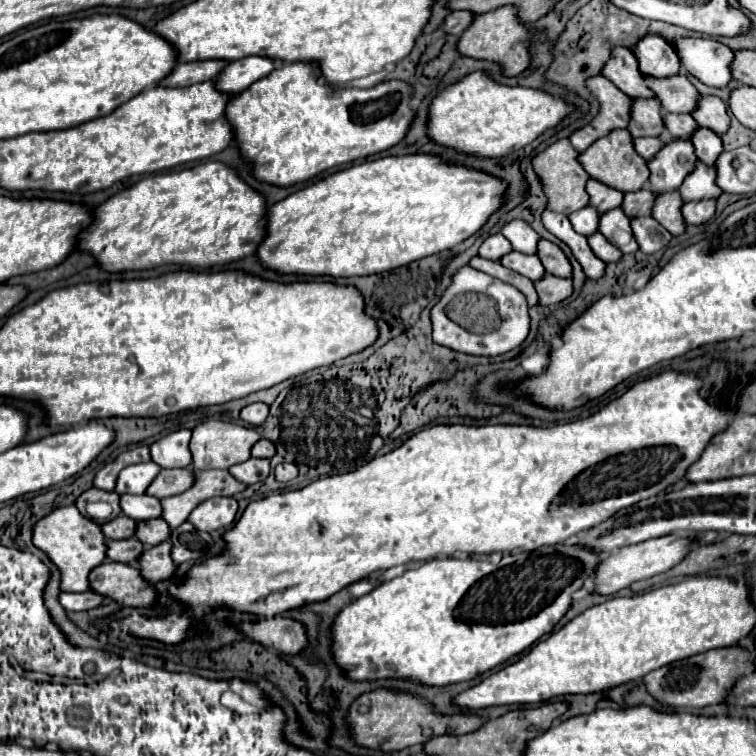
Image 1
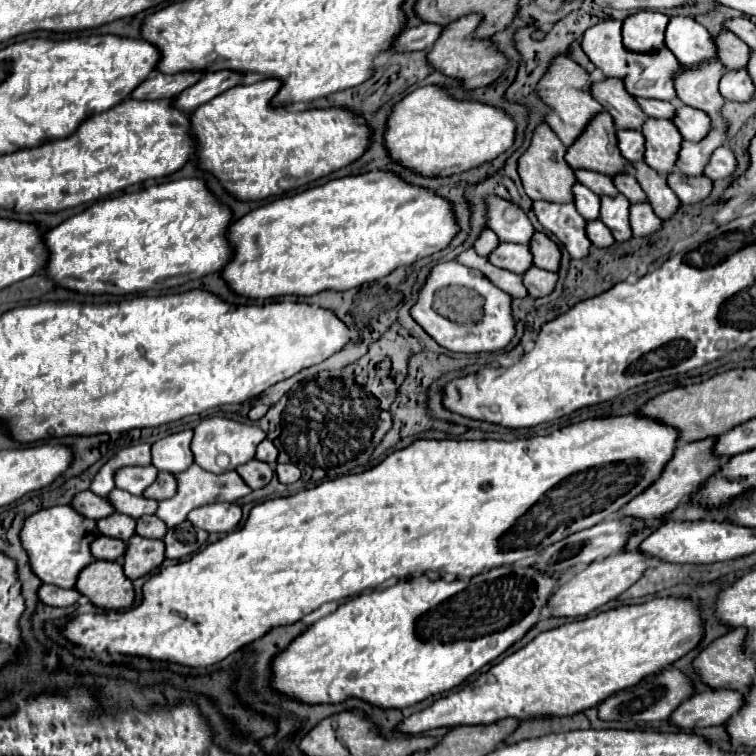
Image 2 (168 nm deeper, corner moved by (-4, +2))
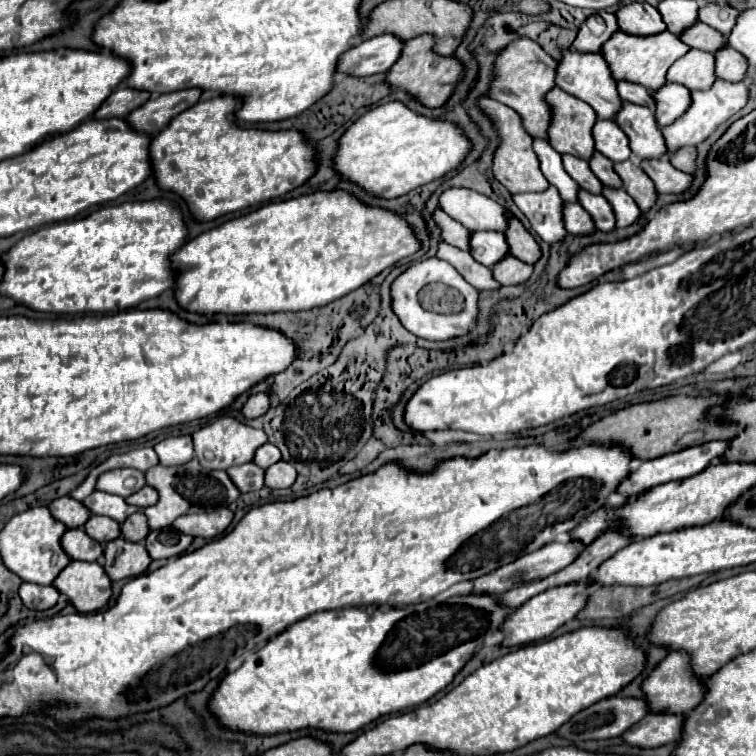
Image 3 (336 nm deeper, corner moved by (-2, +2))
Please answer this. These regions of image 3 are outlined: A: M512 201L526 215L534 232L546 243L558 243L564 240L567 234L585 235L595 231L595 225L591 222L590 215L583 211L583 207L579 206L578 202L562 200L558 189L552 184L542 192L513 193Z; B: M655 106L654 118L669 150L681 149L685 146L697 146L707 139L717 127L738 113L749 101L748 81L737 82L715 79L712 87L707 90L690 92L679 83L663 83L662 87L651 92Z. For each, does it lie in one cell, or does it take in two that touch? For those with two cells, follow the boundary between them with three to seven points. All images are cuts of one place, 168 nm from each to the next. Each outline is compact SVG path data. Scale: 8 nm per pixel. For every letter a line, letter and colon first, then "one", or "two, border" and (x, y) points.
A: two, border (563, 200), (561, 220), (562, 226), (567, 233)
B: two, border (691, 92), (690, 102), (685, 110), (673, 121), (661, 128)

